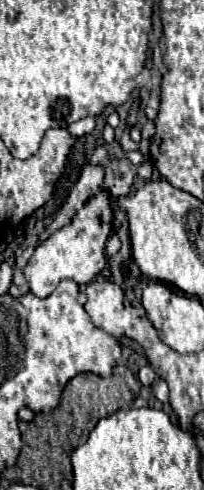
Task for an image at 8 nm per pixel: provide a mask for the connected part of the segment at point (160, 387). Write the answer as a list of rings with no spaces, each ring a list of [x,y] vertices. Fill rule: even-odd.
[[[156,379],[156,381],[153,384],[153,393],[160,402],[168,402],[169,388],[167,383],[163,379]]]

